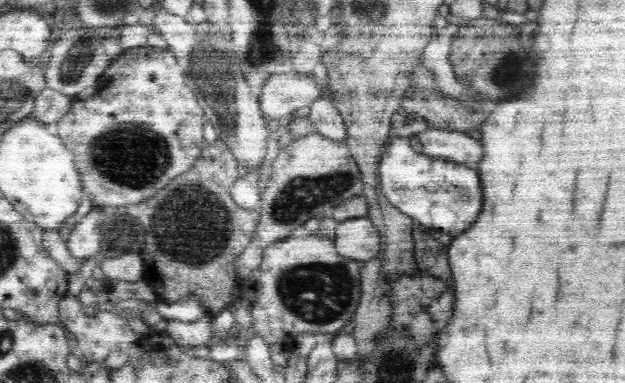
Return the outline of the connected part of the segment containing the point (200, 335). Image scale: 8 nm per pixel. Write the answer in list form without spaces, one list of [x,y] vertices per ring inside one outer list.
[[[214,317],[196,320],[196,322],[182,322],[167,320],[167,335],[173,337],[181,345],[181,350],[195,348],[208,344],[212,340],[213,332],[211,329],[211,320]]]

